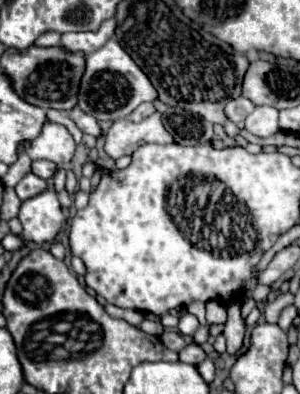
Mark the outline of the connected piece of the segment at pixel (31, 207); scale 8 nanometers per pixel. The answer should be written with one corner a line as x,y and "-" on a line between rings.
42,191
22,203
18,219
22,223
22,237
34,243
50,243
64,223
62,207
56,191

